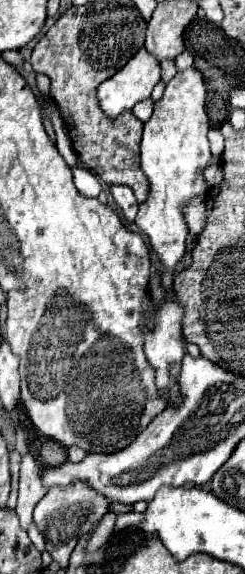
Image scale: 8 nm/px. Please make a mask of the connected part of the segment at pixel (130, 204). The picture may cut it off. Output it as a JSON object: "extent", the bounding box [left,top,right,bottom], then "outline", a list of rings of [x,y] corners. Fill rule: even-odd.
{"extent":[111,186,137,222],"outline":[[[111,186],[111,194],[117,202],[117,206],[123,210],[123,216],[127,222],[133,222],[135,220],[135,214],[137,214],[137,200],[133,196],[133,190],[127,188],[127,186]]]}

